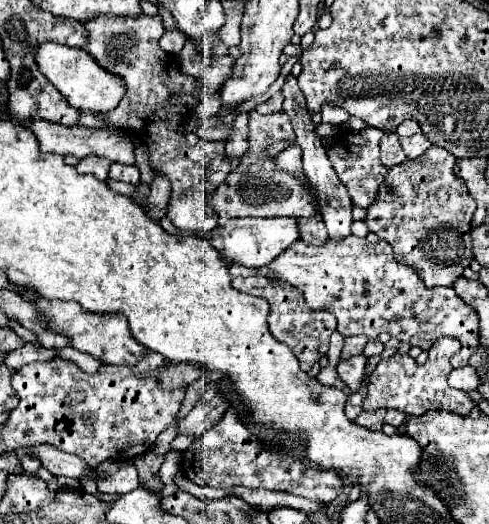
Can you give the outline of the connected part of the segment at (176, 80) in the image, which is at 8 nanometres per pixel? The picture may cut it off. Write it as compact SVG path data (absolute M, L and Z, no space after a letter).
M95 16L93 20L83 22L87 34L87 52L97 60L97 64L123 78L125 82L125 96L117 104L115 110L101 114L105 124L131 132L139 140L143 140L149 148L149 158L151 158L151 168L159 174L165 176L171 182L171 200L169 200L169 212L167 218L173 222L175 228L183 232L205 232L209 234L213 228L217 228L217 212L211 206L211 198L217 190L217 186L225 180L225 176L237 168L239 162L235 158L225 156L225 142L211 142L203 140L195 132L183 132L183 124L189 114L195 112L203 96L197 90L197 78L187 76L181 72L181 66L177 62L175 54L167 54L165 50L159 48L159 38L163 36L163 22L159 16Z

